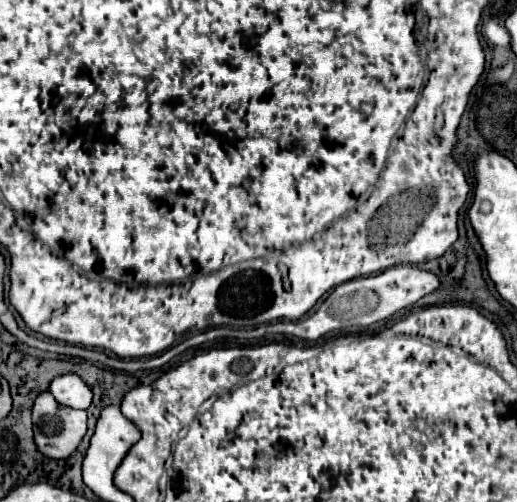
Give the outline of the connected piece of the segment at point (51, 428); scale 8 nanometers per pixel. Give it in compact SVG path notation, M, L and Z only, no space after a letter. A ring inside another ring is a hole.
M46 390L40 392L34 408L34 440L48 458L68 458L86 434L86 412L62 406Z

